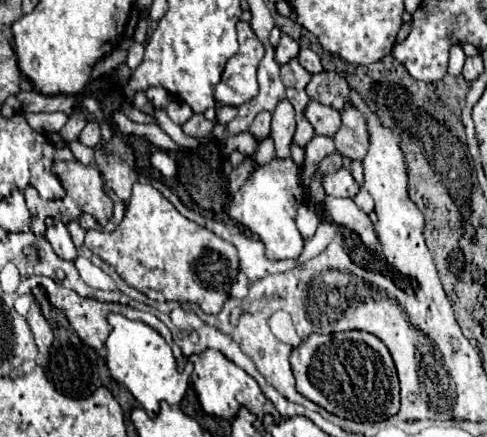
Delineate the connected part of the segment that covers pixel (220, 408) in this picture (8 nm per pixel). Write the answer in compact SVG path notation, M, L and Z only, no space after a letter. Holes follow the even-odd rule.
M206 349L206 351L200 353L200 355L188 357L188 360L194 365L194 371L192 371L191 374L191 384L196 393L198 393L198 399L200 399L202 409L204 409L208 415L216 415L216 417L220 417L220 419L230 421L230 419L236 417L238 409L244 406L254 413L259 420L263 419L262 416L265 414L263 407L266 403L266 397L263 392L260 391L258 383L256 383L252 377L248 379L248 375L246 375L240 367L236 367L232 361L228 361L220 351ZM238 393L240 393L242 405L240 405L240 401L238 401L238 397L236 397Z

